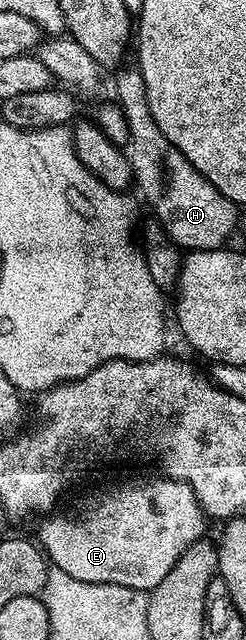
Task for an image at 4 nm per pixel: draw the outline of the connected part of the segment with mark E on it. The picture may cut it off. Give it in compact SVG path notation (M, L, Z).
M165 477L118 487L115 491L108 492L99 503L92 504L87 511L80 512L75 519L65 519L58 514L43 518L43 523L38 527L38 537L36 536L47 560L57 570L68 573L68 577L76 577L76 581L124 585L128 589L147 593L164 580L176 561L180 560L180 555L193 542L207 534L208 526L206 512L200 501L196 501L196 493L192 493L190 486L179 479Z

